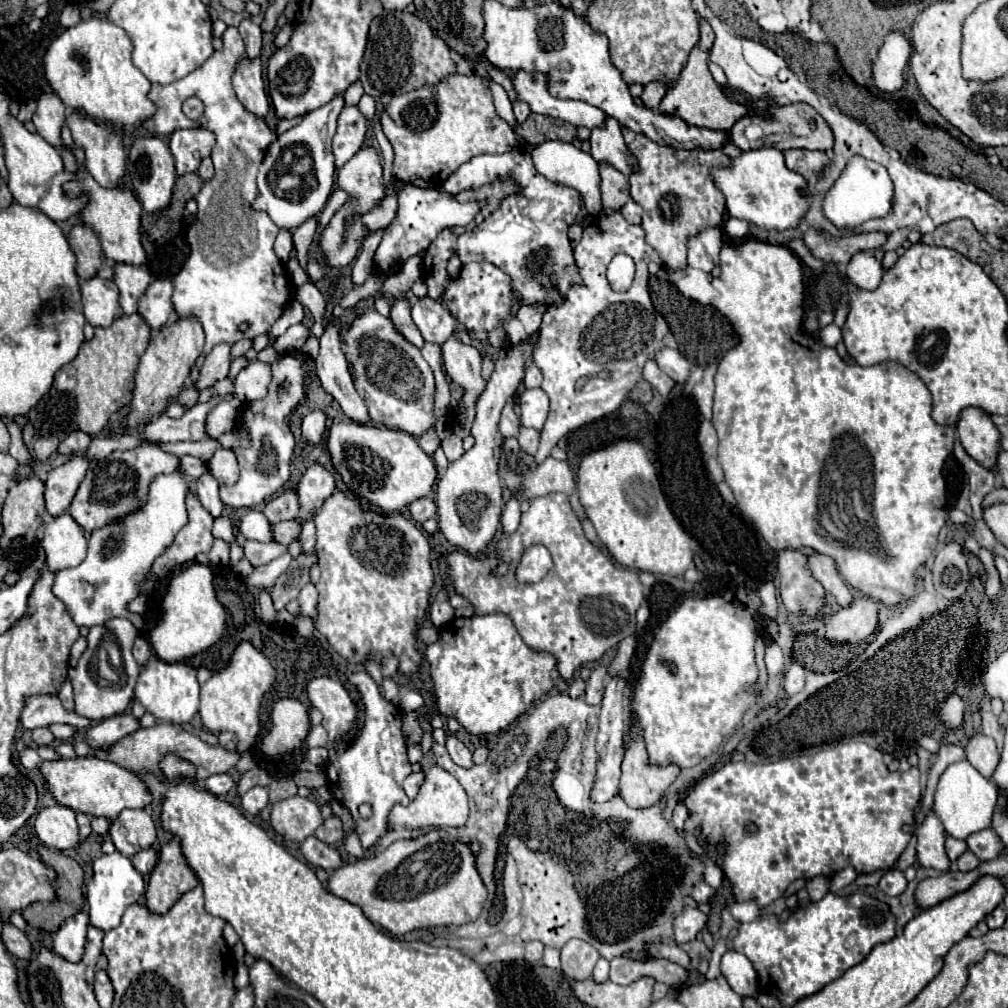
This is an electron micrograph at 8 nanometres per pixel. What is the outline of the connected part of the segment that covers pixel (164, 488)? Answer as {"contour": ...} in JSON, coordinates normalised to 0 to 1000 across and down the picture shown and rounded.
{"contour":[[[183,451],[179,455],[179,461],[183,463],[183,469],[171,469],[171,471],[159,471],[151,477],[149,481],[149,491],[147,491],[147,501],[143,501],[143,505],[139,505],[137,509],[131,509],[131,513],[123,513],[123,517],[119,519],[109,519],[103,525],[95,525],[95,529],[89,531],[89,535],[93,535],[91,541],[87,541],[87,551],[85,555],[77,561],[77,563],[69,563],[69,564],[62,564],[56,568],[54,574],[54,582],[52,588],[65,598],[71,614],[75,616],[75,620],[85,620],[85,622],[93,622],[93,620],[101,620],[111,612],[125,612],[137,625],[142,625],[145,617],[141,611],[132,609],[126,604],[127,598],[137,590],[137,576],[145,574],[145,566],[151,563],[151,557],[171,539],[173,531],[185,521],[187,511],[185,511],[185,489],[187,483],[194,479],[194,475],[202,469],[204,461],[190,451]]]}

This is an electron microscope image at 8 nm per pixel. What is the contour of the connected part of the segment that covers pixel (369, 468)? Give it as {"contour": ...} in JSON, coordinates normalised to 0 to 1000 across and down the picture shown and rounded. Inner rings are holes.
{"contour":[[[351,418],[333,420],[327,426],[325,447],[333,467],[339,471],[347,487],[363,493],[367,499],[385,509],[425,491],[435,471],[431,455],[419,447],[407,430],[397,426],[359,422]]]}

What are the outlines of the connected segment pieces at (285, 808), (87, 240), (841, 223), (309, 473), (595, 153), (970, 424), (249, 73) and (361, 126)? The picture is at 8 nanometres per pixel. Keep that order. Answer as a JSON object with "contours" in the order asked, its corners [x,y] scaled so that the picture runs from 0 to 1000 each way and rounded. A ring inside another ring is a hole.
{"contours":[[[[286,791],[270,799],[268,818],[270,822],[286,834],[300,836],[304,830],[312,828],[312,824],[319,818],[317,801],[306,791]]],[[[73,223],[67,231],[67,241],[75,253],[75,273],[79,279],[93,275],[101,261],[101,245],[95,231],[85,223]]],[[[845,156],[841,160],[837,172],[821,191],[817,199],[817,213],[833,227],[853,223],[865,215],[877,215],[877,211],[883,209],[883,197],[885,197],[885,180],[879,172],[879,168],[867,160]]],[[[317,459],[308,461],[300,471],[300,477],[296,479],[296,493],[300,503],[294,515],[300,519],[310,507],[313,507],[323,497],[323,493],[329,491],[331,485],[333,475],[329,473],[329,469]]],[[[601,116],[597,126],[589,126],[585,134],[585,142],[587,142],[585,152],[591,160],[603,160],[619,174],[625,174],[629,158],[623,152],[623,146],[619,142],[619,136],[611,118]]],[[[958,404],[952,408],[948,420],[950,436],[958,449],[972,461],[984,465],[988,461],[988,449],[992,445],[992,430],[982,412],[970,404]]],[[[242,55],[232,68],[230,84],[232,84],[236,98],[240,100],[240,104],[246,110],[254,112],[256,116],[262,116],[266,112],[268,104],[266,104],[266,96],[264,96],[264,90],[262,90],[258,57],[248,59],[246,55]]],[[[341,105],[339,112],[335,116],[335,126],[333,129],[333,134],[329,139],[329,151],[333,154],[333,166],[337,168],[339,162],[337,160],[345,160],[351,152],[358,147],[362,140],[362,134],[364,131],[364,120],[362,116],[358,113],[354,105]]]]}

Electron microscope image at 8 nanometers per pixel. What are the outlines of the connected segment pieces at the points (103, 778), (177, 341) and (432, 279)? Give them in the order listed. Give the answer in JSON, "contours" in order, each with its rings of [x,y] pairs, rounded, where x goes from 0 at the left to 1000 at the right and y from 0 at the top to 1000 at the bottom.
{"contours":[[[[73,751],[73,753],[58,753],[44,755],[38,761],[48,787],[56,797],[73,803],[75,807],[85,807],[91,811],[115,813],[119,805],[127,801],[147,801],[151,797],[151,789],[143,775],[137,773],[135,767],[99,751]]],[[[179,314],[171,320],[165,320],[159,328],[155,328],[149,336],[145,350],[139,354],[139,362],[135,368],[135,386],[131,394],[131,408],[123,418],[123,424],[135,426],[147,420],[151,414],[159,412],[167,398],[173,398],[175,392],[183,386],[183,380],[188,372],[188,366],[198,352],[202,342],[202,328],[196,314]]],[[[442,225],[425,245],[421,257],[419,257],[419,265],[421,265],[421,279],[425,283],[425,295],[429,297],[437,297],[440,283],[444,279],[444,271],[442,271],[442,263],[444,257],[450,253],[452,249],[452,235],[456,231],[460,231],[462,225]]]]}

